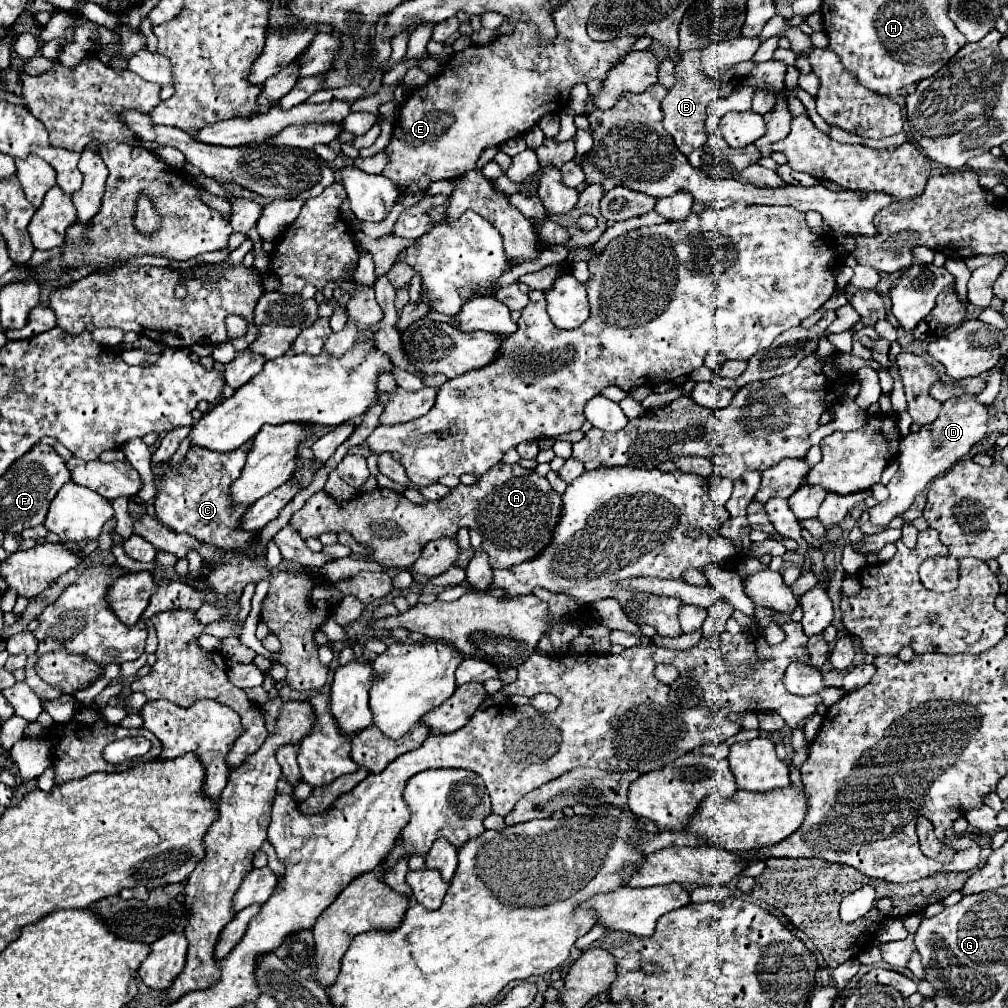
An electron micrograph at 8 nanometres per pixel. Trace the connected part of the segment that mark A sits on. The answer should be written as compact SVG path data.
M497 463L489 473L483 473L475 485L457 485L449 491L449 497L423 505L415 505L403 493L381 487L369 493L365 491L365 495L357 495L349 503L337 503L325 491L319 491L291 517L289 525L297 529L303 539L319 537L325 531L349 531L357 543L371 549L369 559L397 569L411 567L429 541L455 537L459 527L467 527L481 533L481 549L487 553L489 565L493 569L509 569L537 557L537 553L549 545L559 517L561 495L545 477L539 477L519 463Z

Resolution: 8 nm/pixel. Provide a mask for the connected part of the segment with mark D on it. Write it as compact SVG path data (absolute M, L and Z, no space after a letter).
M963 393L961 397L945 401L941 415L931 425L923 425L917 433L909 433L907 437L903 437L901 445L899 445L899 455L897 455L899 469L887 485L887 489L891 493L889 501L879 503L877 507L869 509L871 523L881 525L881 527L889 525L889 521L893 517L901 515L903 511L907 511L911 507L911 503L919 491L923 491L935 477L943 475L957 461L961 461L961 457L965 453L969 453L969 449L985 437L987 421L989 421L987 409L989 409L989 405L979 403L977 395Z

